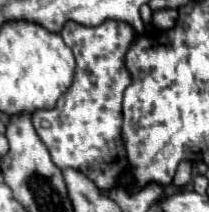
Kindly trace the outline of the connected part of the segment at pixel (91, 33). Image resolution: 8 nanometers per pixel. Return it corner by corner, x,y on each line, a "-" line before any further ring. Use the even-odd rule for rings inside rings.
113,19
97,27
83,27
75,21
67,21
61,37
77,59
75,79
61,101
57,101
55,109
33,113
33,127
59,169
77,169
97,187
111,189
117,185
117,177
129,169
121,141
121,99
131,83
129,71
125,69
125,51
133,41
133,27

